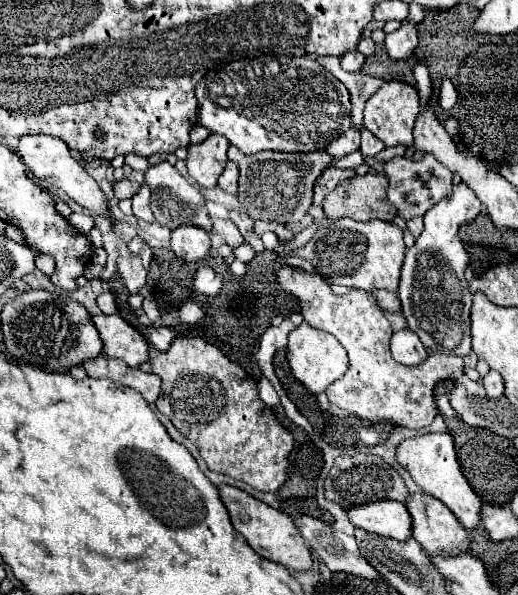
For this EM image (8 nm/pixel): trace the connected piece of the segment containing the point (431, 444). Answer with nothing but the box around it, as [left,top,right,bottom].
[397,433,481,529]

